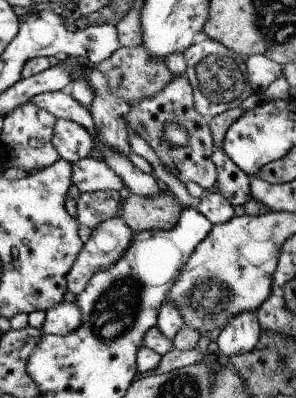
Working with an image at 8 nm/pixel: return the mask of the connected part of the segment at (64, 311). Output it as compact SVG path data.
M63 301L51 310L46 310L45 314L41 328L45 334L67 336L81 326L82 311L75 303Z

